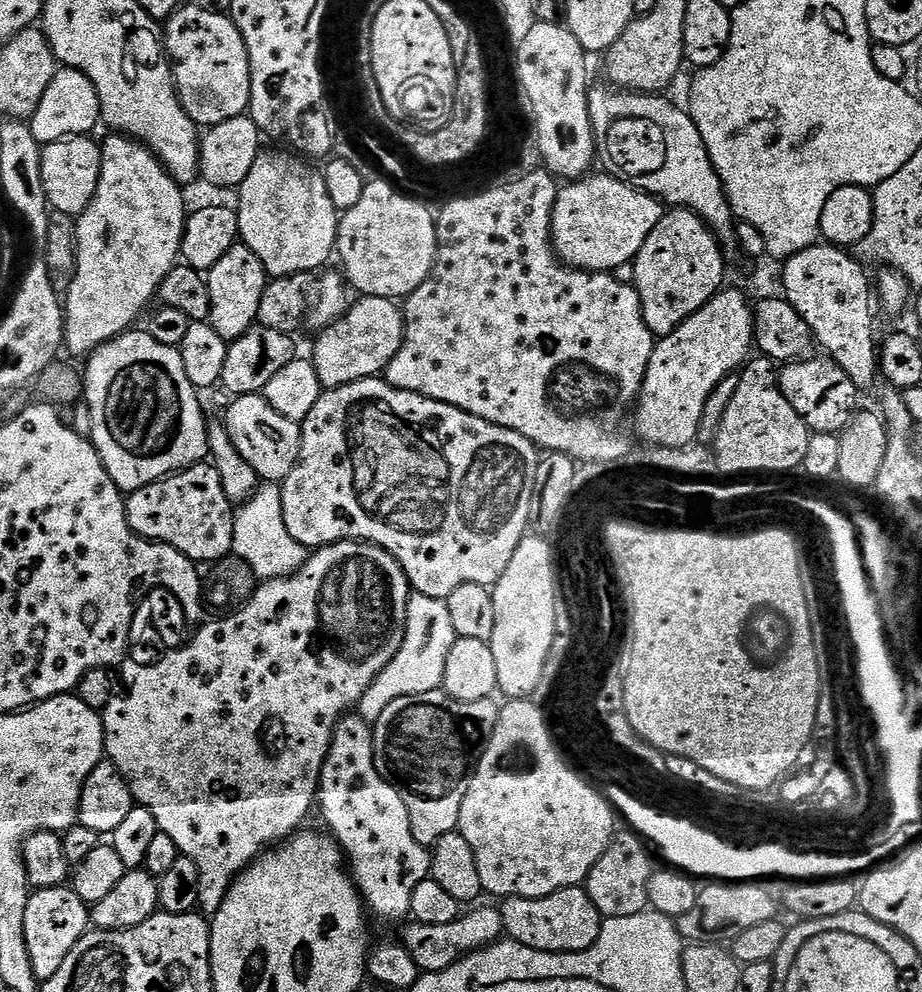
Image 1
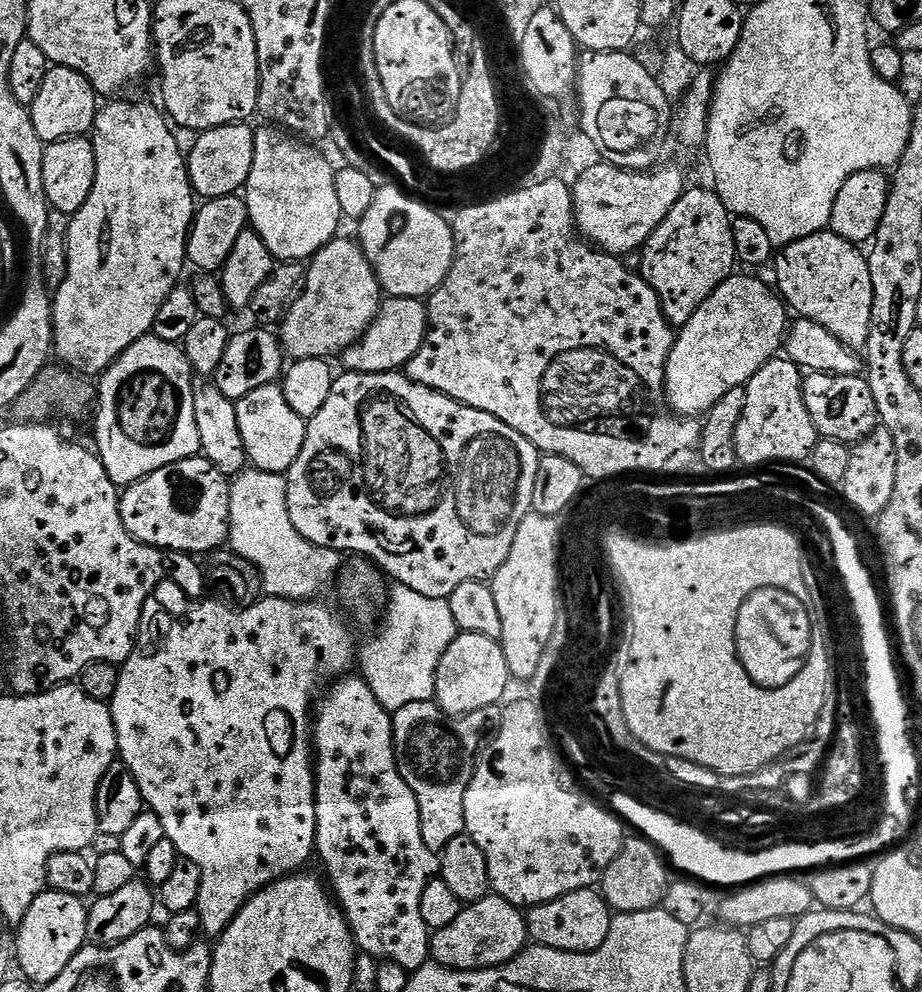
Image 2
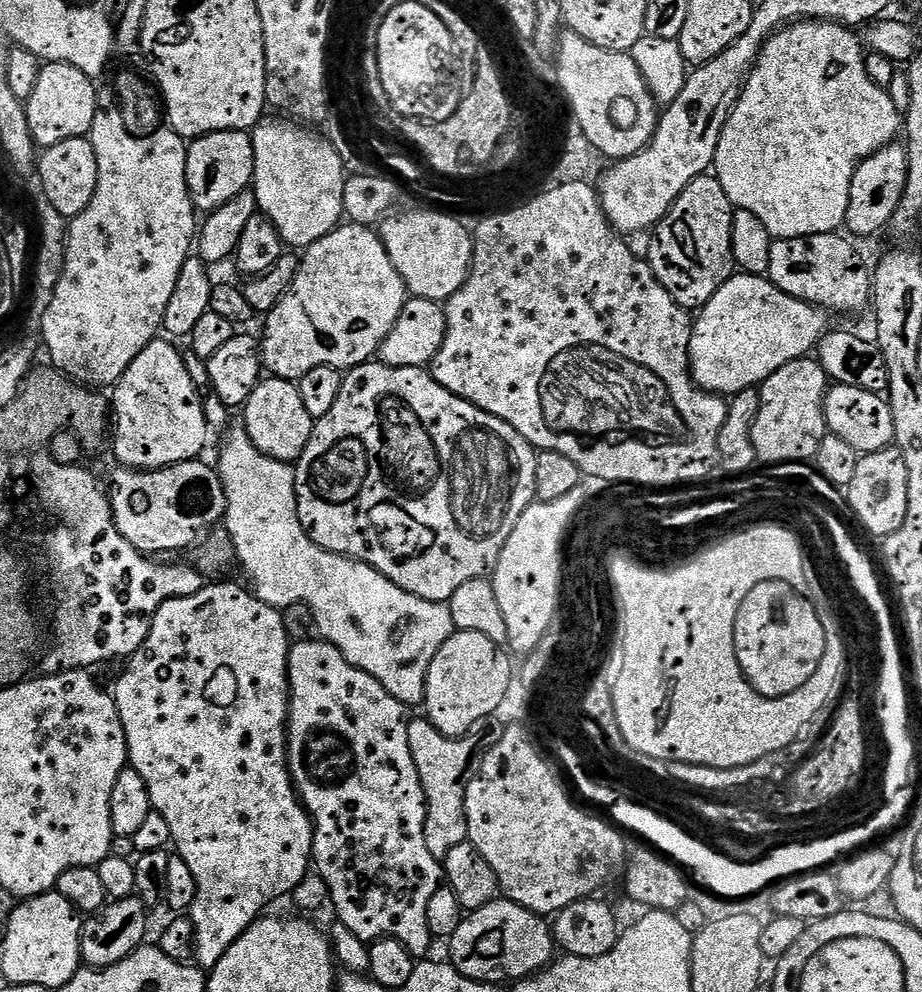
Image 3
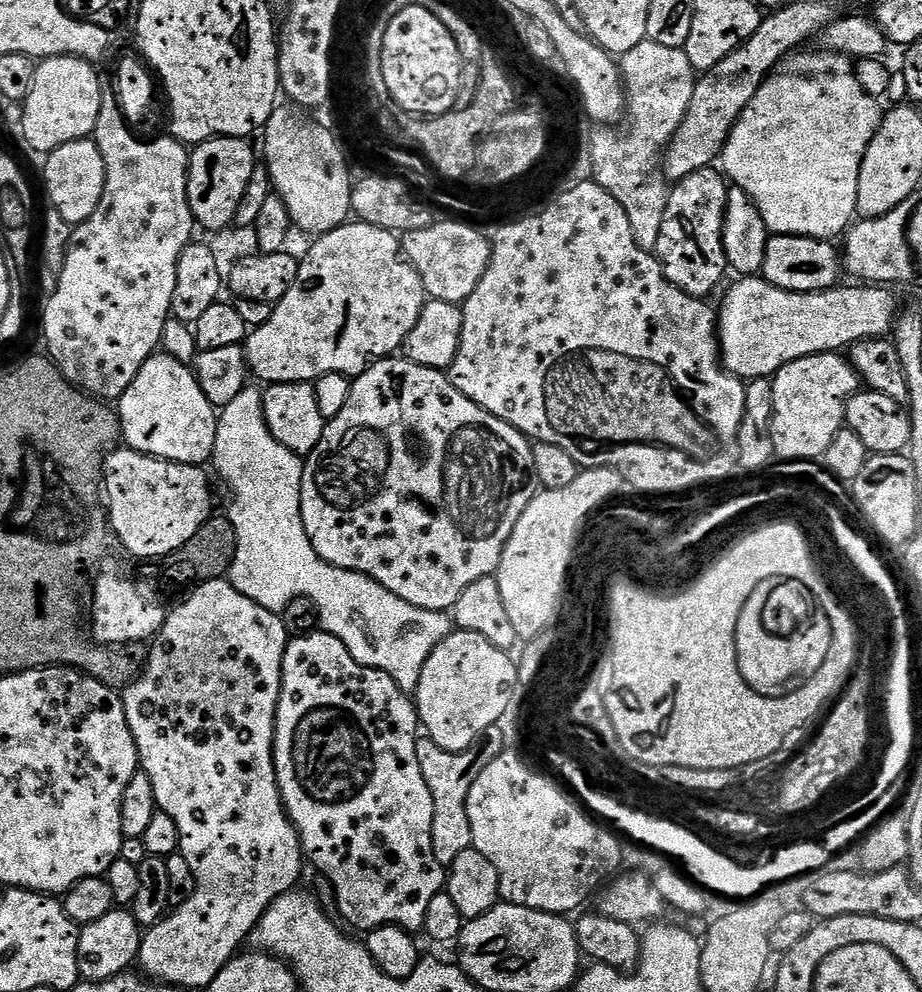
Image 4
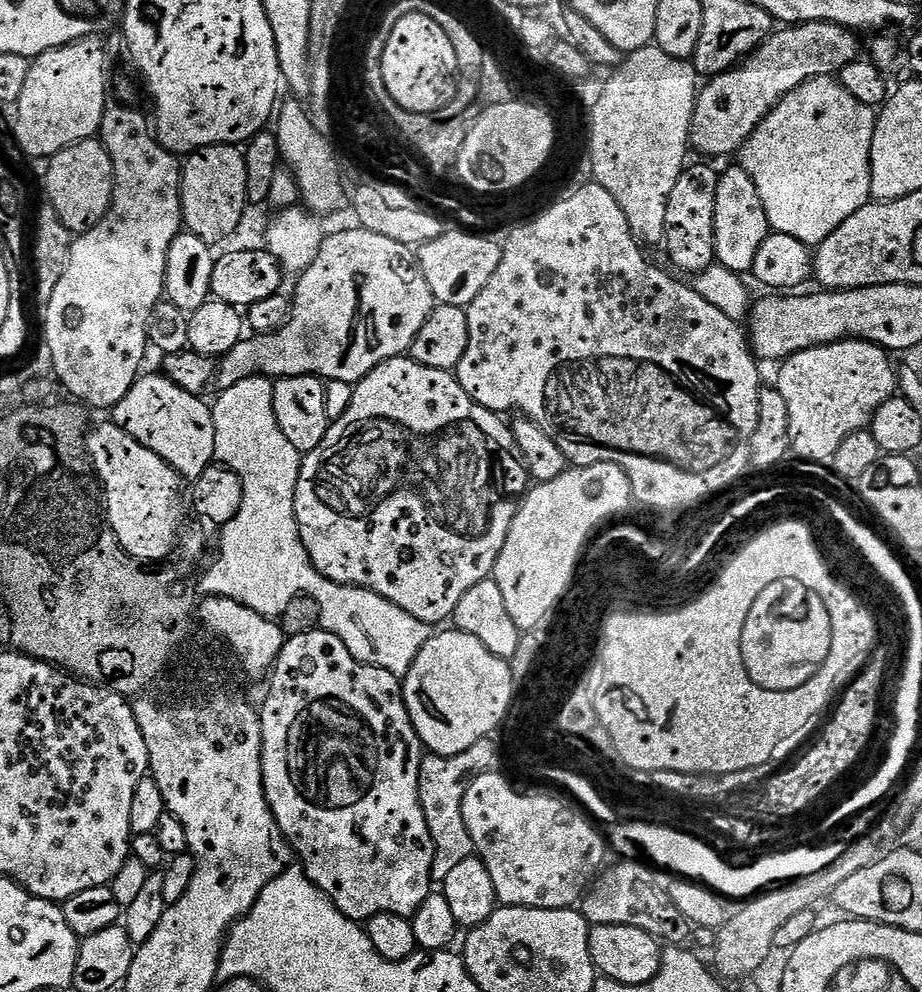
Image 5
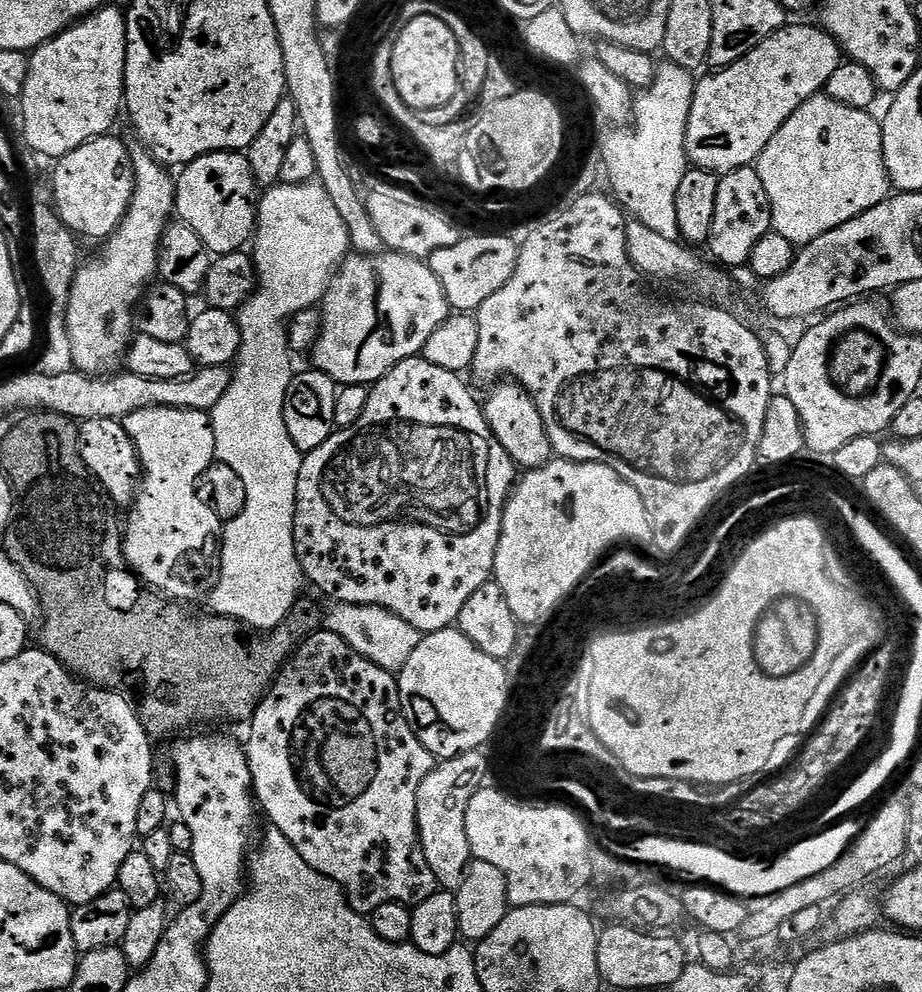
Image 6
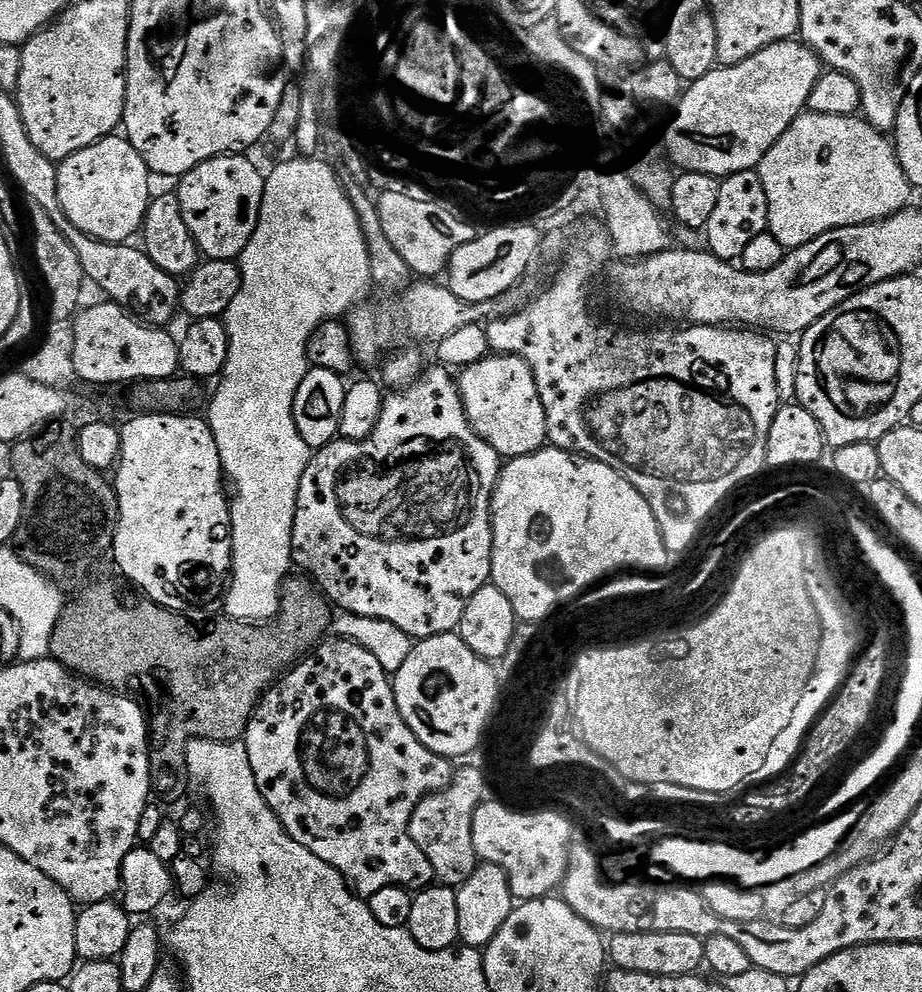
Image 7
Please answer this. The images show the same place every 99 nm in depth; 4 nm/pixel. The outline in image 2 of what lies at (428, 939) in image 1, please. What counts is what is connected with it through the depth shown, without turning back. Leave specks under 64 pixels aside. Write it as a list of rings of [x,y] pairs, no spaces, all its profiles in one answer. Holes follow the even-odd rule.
[[[489,894],[476,904],[470,904],[460,909],[460,916],[450,922],[450,926],[437,928],[430,936],[430,956],[435,963],[443,968],[451,968],[453,972],[481,972],[488,968],[501,968],[515,960],[529,943],[528,922],[525,913],[515,908],[506,898]]]

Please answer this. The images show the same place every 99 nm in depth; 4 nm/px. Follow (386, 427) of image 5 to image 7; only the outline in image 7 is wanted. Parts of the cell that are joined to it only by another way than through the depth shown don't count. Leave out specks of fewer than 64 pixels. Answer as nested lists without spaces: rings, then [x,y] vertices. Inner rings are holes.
[[[429,367],[408,387],[385,395],[378,426],[374,426],[365,440],[337,438],[309,459],[302,474],[292,527],[293,565],[301,573],[311,577],[341,613],[385,620],[398,626],[398,630],[402,630],[416,642],[438,634],[456,632],[462,622],[462,610],[466,610],[468,599],[478,594],[478,590],[482,590],[482,586],[492,579],[492,491],[496,489],[502,467],[502,457],[496,453],[494,446],[487,444],[472,429],[460,397],[460,385],[453,373],[447,367],[435,367]]]

